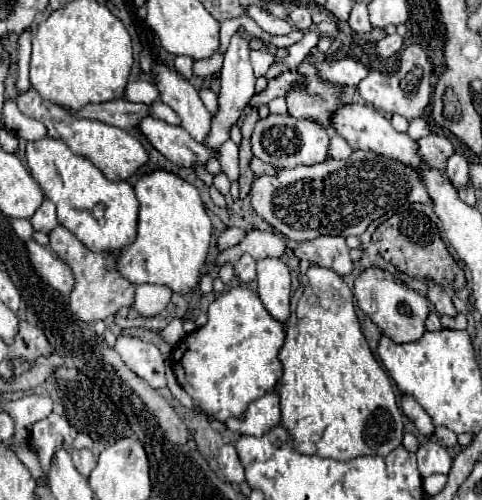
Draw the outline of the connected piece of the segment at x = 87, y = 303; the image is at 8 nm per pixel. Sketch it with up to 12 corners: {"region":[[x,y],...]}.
{"region":[[57,225],[49,249],[75,277],[69,309],[87,325],[131,307],[115,253],[93,253]]}

